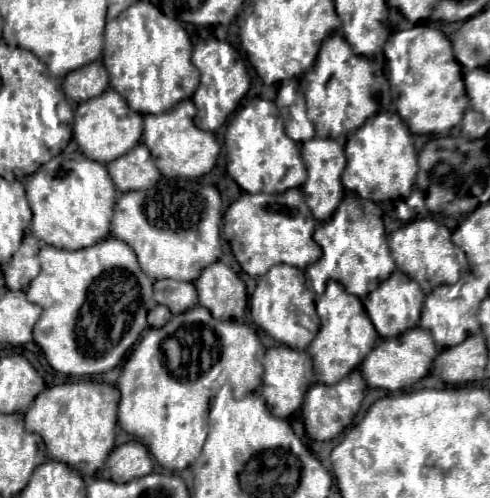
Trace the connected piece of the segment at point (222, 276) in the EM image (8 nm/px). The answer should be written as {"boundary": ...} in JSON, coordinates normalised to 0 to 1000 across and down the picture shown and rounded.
{"boundary":[[[457,526],[420,534],[396,574],[404,578],[404,610],[424,618],[441,643],[498,635],[506,614],[502,574]]]}

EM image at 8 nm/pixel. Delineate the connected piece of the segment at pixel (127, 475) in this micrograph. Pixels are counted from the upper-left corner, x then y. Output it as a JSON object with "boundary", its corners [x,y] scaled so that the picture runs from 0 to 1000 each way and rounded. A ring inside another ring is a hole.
{"boundary":[[[257,888],[224,908],[216,944],[233,968],[265,968],[310,948],[310,920],[294,892]]]}

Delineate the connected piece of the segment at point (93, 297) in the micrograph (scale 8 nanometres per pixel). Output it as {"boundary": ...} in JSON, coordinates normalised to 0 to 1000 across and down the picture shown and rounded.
{"boundary":[[[220,474],[196,486],[192,494],[167,498],[167,502],[122,502],[90,490],[78,514],[82,514],[86,542],[61,566],[53,594],[65,610],[86,614],[86,635],[69,655],[69,687],[94,711],[98,731],[114,747],[127,747],[139,755],[180,755],[180,751],[208,751],[229,743],[261,707],[261,699],[249,699],[257,695],[249,679],[269,679],[269,691],[273,691],[286,667],[298,659],[298,631],[306,618],[318,614],[310,598],[314,562],[306,562],[290,546],[273,514],[273,502],[257,486],[233,474]]]}

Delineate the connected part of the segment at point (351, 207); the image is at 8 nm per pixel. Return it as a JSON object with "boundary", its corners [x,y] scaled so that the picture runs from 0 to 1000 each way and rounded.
{"boundary":[[[706,390],[682,434],[649,450],[641,482],[657,498],[657,514],[624,538],[622,556],[624,576],[649,594],[661,586],[669,562],[686,562],[706,578],[706,586],[739,598],[771,578],[771,570],[780,570],[780,562],[788,562],[808,538],[796,514],[776,414],[727,390]]]}

